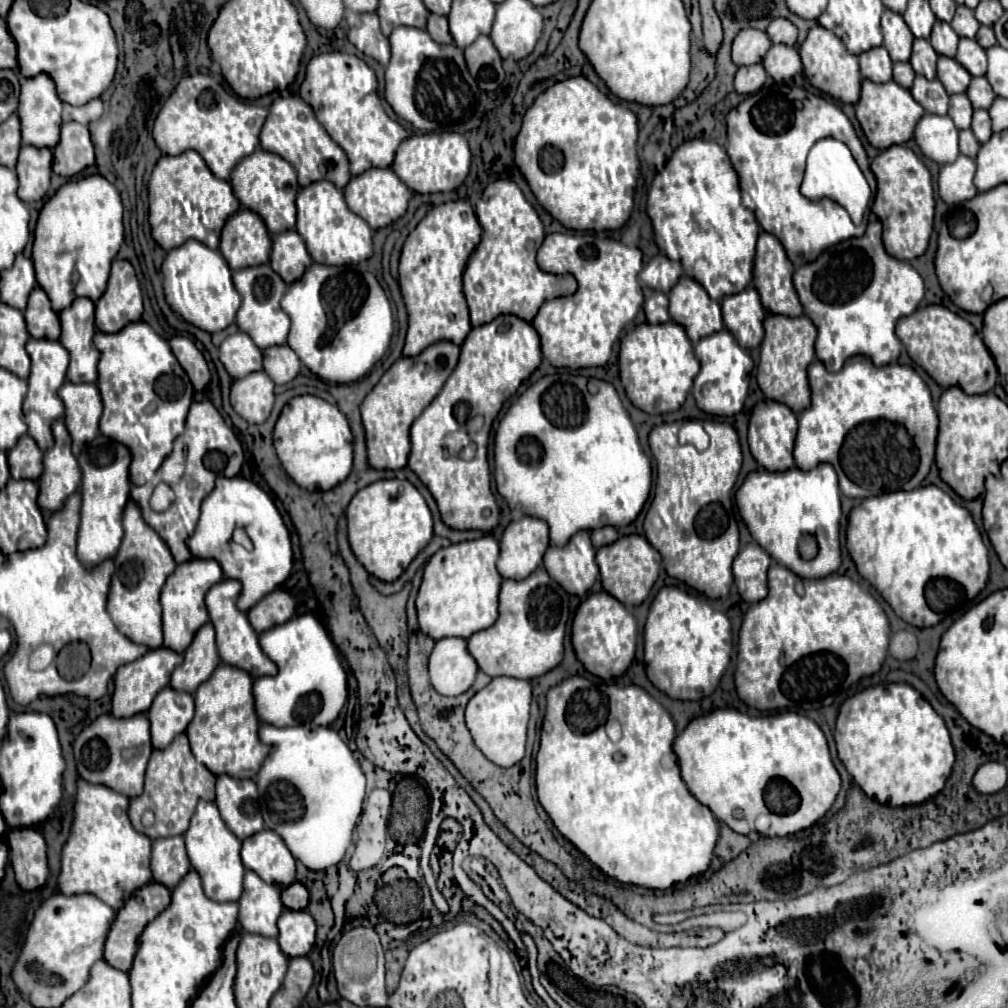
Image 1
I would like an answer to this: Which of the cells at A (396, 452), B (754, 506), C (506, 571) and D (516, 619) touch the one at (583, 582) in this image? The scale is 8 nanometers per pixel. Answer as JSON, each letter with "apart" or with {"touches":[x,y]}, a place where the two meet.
{"A":"apart","B":"apart","C":{"touches":[544,553]},"D":{"touches":[555,580]}}

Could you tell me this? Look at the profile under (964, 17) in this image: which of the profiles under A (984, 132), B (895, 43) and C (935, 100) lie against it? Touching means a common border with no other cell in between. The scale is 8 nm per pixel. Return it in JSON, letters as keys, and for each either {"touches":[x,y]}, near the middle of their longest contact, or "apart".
{"A":"apart","B":"apart","C":"apart"}

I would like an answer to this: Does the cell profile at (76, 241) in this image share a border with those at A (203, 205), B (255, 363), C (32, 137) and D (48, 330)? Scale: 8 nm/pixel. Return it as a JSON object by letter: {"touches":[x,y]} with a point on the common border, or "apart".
{"A":"apart","B":"apart","C":"apart","D":{"touches":[48,298]}}

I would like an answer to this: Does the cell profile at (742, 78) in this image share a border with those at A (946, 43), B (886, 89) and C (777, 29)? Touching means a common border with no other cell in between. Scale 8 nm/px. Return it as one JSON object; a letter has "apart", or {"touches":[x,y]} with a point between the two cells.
{"A":"apart","B":"apart","C":"apart"}

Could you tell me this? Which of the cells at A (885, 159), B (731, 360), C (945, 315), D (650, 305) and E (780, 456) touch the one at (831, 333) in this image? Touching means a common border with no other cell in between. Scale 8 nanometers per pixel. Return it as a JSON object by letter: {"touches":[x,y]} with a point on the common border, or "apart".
{"A":{"touches":[883,242]},"B":"apart","C":{"touches":[895,326]},"D":"apart","E":"apart"}

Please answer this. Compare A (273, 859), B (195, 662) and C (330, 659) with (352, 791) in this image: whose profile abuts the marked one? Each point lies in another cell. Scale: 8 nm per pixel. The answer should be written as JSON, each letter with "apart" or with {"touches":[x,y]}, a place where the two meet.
{"A":{"touches":[283,842]},"B":"apart","C":{"touches":[295,725]}}

